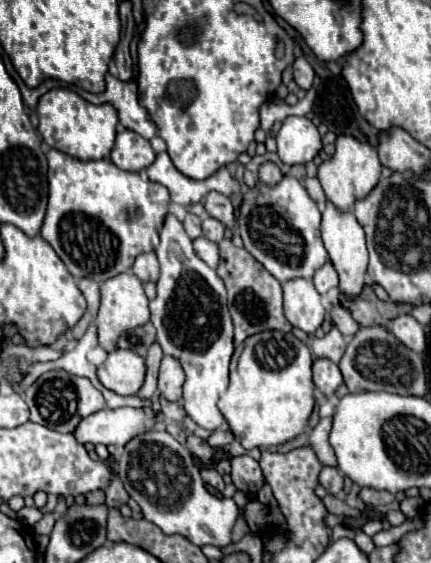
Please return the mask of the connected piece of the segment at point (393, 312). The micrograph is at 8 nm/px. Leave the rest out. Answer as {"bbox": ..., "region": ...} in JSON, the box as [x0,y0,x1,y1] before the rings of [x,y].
{"bbox":[337,286,411,326],"region":[[[365,286],[363,292],[355,298],[347,298],[345,294],[339,294],[337,304],[347,308],[351,316],[361,326],[373,326],[373,324],[389,324],[399,312],[409,312],[411,306],[395,306],[391,302],[381,302],[371,286]]]}

